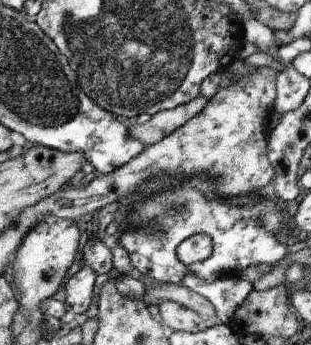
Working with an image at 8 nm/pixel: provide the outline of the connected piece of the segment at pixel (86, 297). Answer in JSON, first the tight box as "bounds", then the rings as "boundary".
{"bounds":[61,267,97,314],"boundary":[[[82,267],[64,286],[61,298],[76,314],[84,314],[90,306],[97,274]]]}

